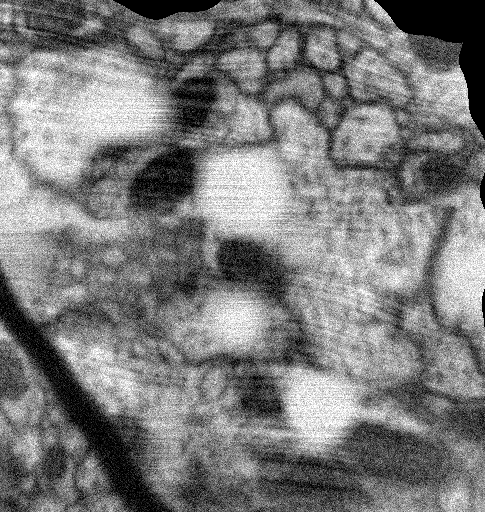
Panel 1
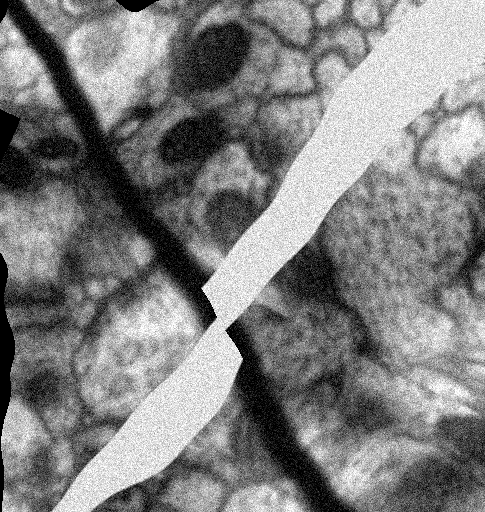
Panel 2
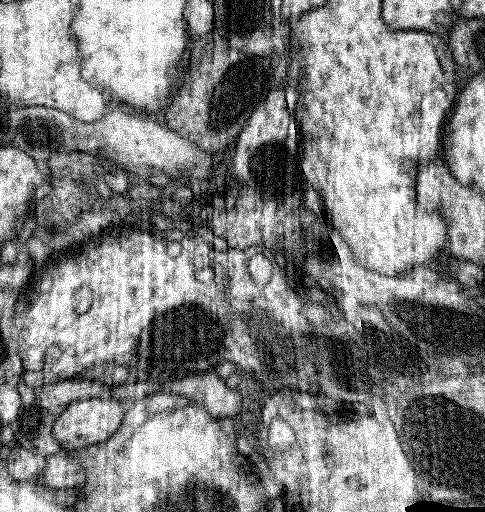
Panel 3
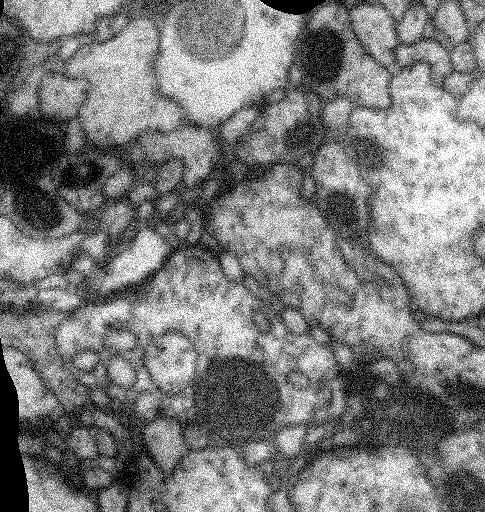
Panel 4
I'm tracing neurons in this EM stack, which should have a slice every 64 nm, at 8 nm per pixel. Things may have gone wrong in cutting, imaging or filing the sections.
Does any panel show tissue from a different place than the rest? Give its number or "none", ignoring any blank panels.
none

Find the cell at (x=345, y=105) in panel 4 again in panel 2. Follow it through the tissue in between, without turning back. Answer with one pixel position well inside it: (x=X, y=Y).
(x=242, y=117)

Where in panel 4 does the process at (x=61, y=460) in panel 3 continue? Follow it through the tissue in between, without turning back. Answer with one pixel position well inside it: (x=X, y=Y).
(x=113, y=505)

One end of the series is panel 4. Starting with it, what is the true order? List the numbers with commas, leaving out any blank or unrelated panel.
4, 2, 1, 3

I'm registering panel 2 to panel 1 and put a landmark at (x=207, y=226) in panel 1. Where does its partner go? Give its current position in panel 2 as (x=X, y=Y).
(x=192, y=185)

